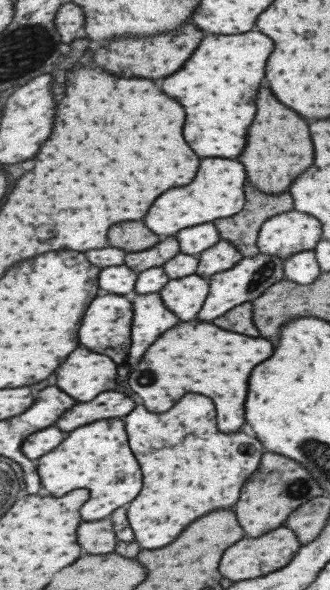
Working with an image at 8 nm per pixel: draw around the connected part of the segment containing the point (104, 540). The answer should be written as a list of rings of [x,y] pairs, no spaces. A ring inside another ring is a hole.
[[[110,519],[82,523],[78,529],[78,543],[86,553],[92,555],[106,555],[112,553],[116,547],[116,535],[112,531]]]

